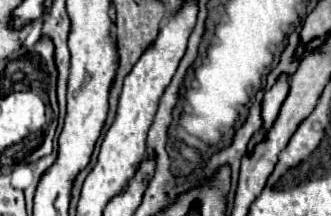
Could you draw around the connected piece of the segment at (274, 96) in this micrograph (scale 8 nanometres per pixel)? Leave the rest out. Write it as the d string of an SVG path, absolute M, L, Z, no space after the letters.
M282 75L282 77L278 77L276 85L270 91L266 91L266 95L264 95L264 103L262 103L264 131L268 131L272 127L272 123L276 119L276 115L280 111L280 105L286 99L286 95L288 95L288 77Z

